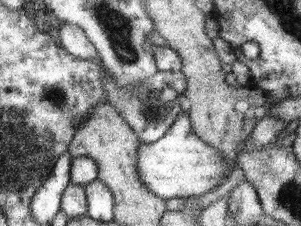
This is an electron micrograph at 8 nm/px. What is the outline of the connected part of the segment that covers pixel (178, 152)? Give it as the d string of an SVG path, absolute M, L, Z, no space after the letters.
M186 105L171 128L159 140L151 144L143 142L138 149L137 174L140 174L141 182L165 201L171 198L201 197L223 184L227 180L225 177L231 172L231 164L225 162L224 156L198 137L192 129Z

